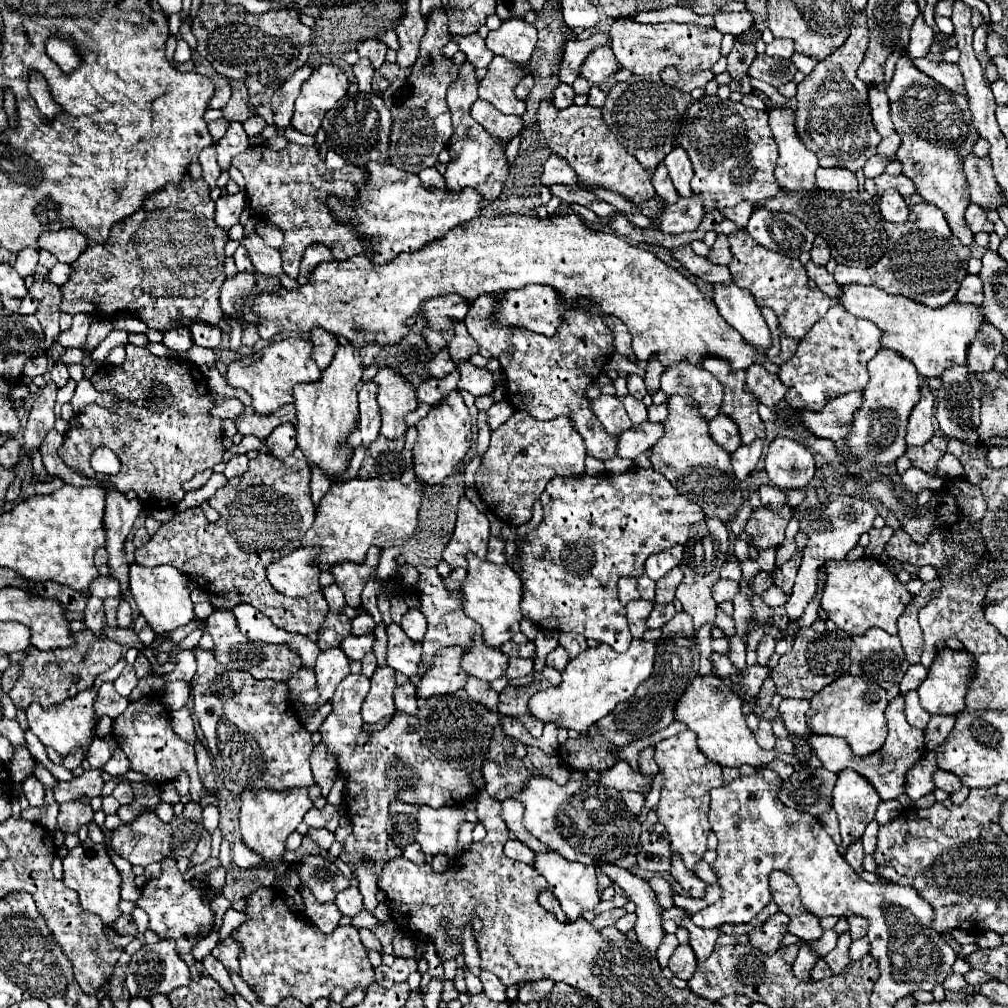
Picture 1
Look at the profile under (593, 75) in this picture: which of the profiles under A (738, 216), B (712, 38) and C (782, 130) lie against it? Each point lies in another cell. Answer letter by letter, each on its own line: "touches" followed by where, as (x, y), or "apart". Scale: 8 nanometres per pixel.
A: apart
B: touches (614, 56)
C: apart

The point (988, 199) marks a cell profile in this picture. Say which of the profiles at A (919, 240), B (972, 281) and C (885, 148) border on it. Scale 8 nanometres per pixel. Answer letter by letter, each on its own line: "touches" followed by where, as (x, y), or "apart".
A: apart
B: apart
C: apart

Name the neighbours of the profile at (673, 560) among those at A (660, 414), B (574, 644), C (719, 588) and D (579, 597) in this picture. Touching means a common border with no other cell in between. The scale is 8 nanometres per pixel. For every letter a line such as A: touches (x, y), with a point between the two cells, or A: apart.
A: apart
B: apart
C: apart
D: touches (659, 552)

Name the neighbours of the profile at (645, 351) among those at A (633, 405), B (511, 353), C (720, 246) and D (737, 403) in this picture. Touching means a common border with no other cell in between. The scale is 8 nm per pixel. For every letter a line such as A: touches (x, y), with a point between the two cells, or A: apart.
A: apart
B: touches (479, 296)
C: apart
D: touches (726, 362)

